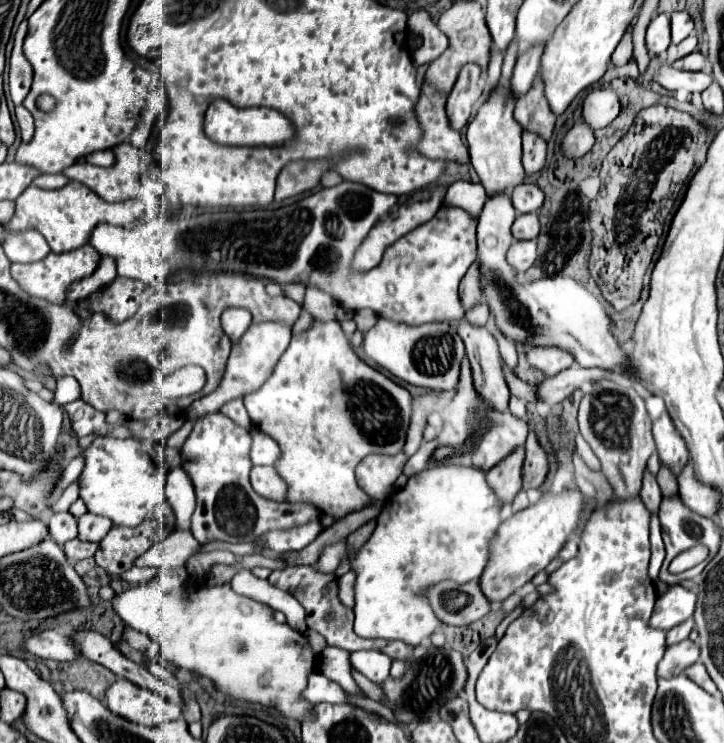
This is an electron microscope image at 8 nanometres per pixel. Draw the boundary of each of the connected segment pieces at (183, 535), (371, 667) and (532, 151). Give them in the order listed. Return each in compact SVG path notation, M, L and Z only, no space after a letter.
M173 532L159 544L153 544L143 556L137 558L139 568L177 568L187 562L189 556L195 554L199 542L191 532Z
M359 650L351 654L351 664L355 670L359 670L363 676L367 676L371 682L381 684L389 678L391 658L387 654L379 654L379 650Z
M523 134L523 168L527 174L543 170L547 158L547 142L535 134Z

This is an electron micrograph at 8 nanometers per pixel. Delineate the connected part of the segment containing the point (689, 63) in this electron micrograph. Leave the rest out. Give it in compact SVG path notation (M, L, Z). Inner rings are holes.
M693 52L677 62L673 62L675 68L681 68L681 70L703 70L705 66L705 56L701 52Z

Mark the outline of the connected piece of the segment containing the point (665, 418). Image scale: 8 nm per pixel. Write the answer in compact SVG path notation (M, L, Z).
M667 412L661 416L661 420L653 424L653 438L657 444L657 454L661 464L669 468L675 476L679 476L679 472L683 472L689 460L689 454L683 438L677 434Z

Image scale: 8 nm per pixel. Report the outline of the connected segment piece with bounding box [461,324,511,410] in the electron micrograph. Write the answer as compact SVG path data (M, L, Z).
M465 324L461 328L467 358L473 370L475 390L497 410L507 410L509 386L503 374L503 360L499 356L499 344L487 328Z

